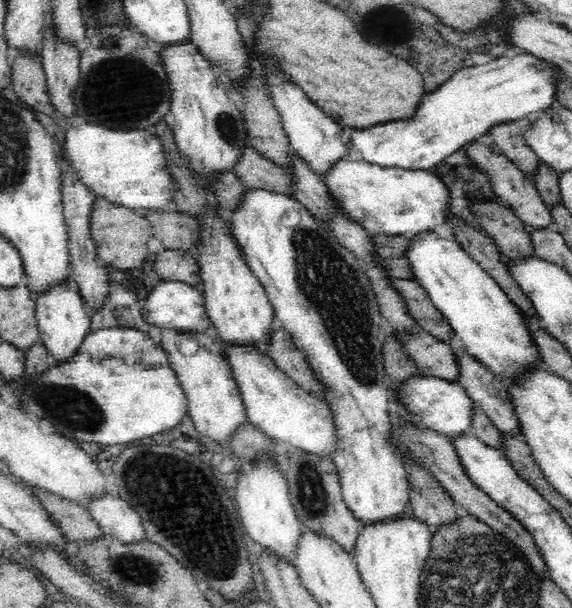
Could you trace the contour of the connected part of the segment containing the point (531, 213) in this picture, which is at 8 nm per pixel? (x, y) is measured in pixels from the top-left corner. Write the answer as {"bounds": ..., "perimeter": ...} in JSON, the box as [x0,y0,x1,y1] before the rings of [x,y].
{"bounds":[465,139,555,229],"perimeter":[[[486,139],[473,141],[465,146],[470,165],[479,171],[481,169],[482,171],[486,171],[489,180],[491,180],[490,185],[493,193],[497,197],[500,197],[501,203],[506,204],[506,206],[513,210],[528,227],[541,229],[548,228],[549,226],[555,227],[555,223],[551,217],[550,206],[543,201],[543,198],[537,192],[533,178],[525,175],[505,155],[493,152],[491,145],[488,144]]]}

